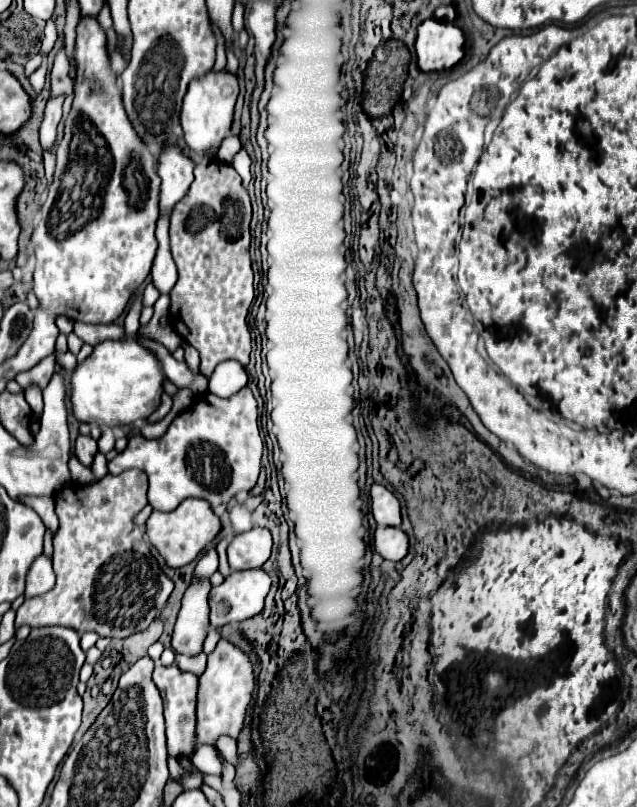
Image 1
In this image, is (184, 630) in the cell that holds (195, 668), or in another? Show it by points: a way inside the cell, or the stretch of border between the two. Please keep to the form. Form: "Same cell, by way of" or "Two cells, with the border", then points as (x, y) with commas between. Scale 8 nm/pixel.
Two cells, with the border (176, 652), (185, 655), (194, 655), (195, 653), (200, 653), (202, 650)

